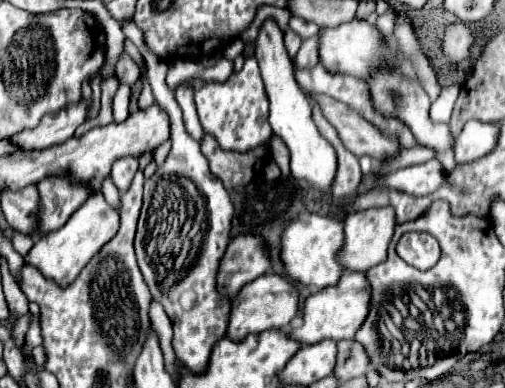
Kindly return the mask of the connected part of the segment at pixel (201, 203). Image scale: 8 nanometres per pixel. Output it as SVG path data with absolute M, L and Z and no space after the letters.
M132 20L122 22L122 32L138 46L148 68L148 82L154 100L170 116L172 126L172 148L168 158L144 184L144 204L140 210L134 250L152 298L164 306L174 324L172 346L176 358L182 360L190 372L202 372L210 358L214 340L224 338L228 326L232 300L218 294L216 272L218 260L230 242L230 220L234 208L224 184L210 172L208 160L200 152L200 144L184 130L182 110L174 100L174 92L164 82L168 72L166 62L148 50L142 30Z

